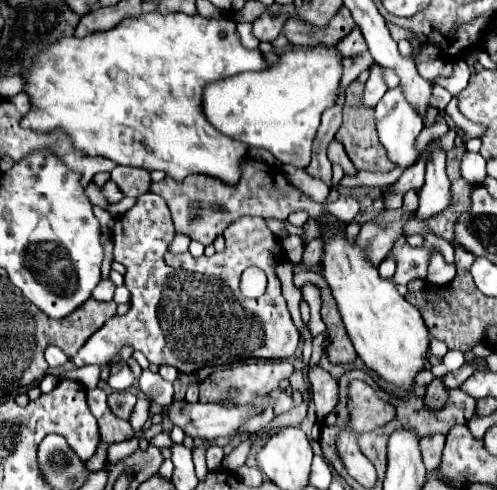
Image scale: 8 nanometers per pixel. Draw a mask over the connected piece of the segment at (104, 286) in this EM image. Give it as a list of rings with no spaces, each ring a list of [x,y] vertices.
[[[102,280],[98,286],[96,286],[96,290],[92,292],[92,298],[94,300],[100,300],[100,302],[108,302],[108,300],[112,300],[112,296],[114,296],[114,290],[116,290],[116,286],[112,284],[112,280]]]

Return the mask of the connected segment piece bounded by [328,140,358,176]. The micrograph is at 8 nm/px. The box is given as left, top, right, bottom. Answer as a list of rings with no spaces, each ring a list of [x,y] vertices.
[[[332,140],[332,142],[330,142],[330,146],[328,146],[328,160],[330,160],[332,164],[342,166],[344,174],[348,174],[348,176],[358,174],[358,172],[354,170],[354,166],[352,166],[350,158],[348,158],[348,156],[346,156],[346,152],[344,152],[344,146],[342,146],[340,142],[336,142],[336,140]]]

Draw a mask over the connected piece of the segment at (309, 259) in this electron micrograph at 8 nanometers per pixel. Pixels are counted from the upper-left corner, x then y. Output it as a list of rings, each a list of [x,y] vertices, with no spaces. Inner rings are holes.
[[[320,236],[314,238],[314,240],[310,240],[310,242],[306,244],[306,252],[304,252],[302,264],[316,264],[316,260],[320,262],[320,258],[322,258],[322,248],[324,248],[324,242],[322,242]]]

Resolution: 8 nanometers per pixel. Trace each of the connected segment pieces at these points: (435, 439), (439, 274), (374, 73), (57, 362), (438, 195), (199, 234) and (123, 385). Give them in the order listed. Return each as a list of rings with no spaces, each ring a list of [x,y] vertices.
[[[432,434],[424,436],[420,440],[420,450],[422,450],[422,462],[428,472],[436,470],[442,460],[442,448],[444,448],[444,434]]]
[[[430,260],[426,282],[438,284],[438,286],[448,284],[454,278],[454,272],[456,272],[456,266],[454,264],[448,264],[444,260]]]
[[[374,64],[370,68],[370,78],[368,78],[366,90],[364,90],[364,104],[366,106],[376,106],[386,92],[388,92],[388,86],[382,78],[382,66]]]
[[[48,346],[46,348],[46,362],[50,364],[50,368],[58,368],[68,362],[68,356],[58,346]]]
[[[432,150],[426,158],[426,182],[420,192],[420,208],[418,208],[418,218],[428,220],[430,216],[442,212],[444,208],[450,206],[450,180],[444,172],[446,168],[446,152]]]
[[[246,160],[242,162],[242,180],[238,186],[228,186],[216,178],[208,176],[188,176],[184,182],[176,182],[172,178],[164,178],[150,186],[150,192],[162,196],[172,212],[172,220],[176,226],[176,232],[190,236],[192,240],[202,242],[204,246],[212,244],[216,236],[220,236],[234,220],[240,216],[260,216],[260,218],[276,218],[286,220],[288,214],[296,210],[304,210],[310,214],[310,218],[316,218],[322,214],[324,206],[308,198],[302,190],[294,188],[286,178],[280,176],[280,188],[276,184],[276,168],[258,162],[258,160]]]
[[[126,364],[120,368],[118,374],[108,378],[108,384],[110,384],[112,390],[128,390],[132,386],[132,382],[134,382],[134,376],[132,376],[132,372]]]

